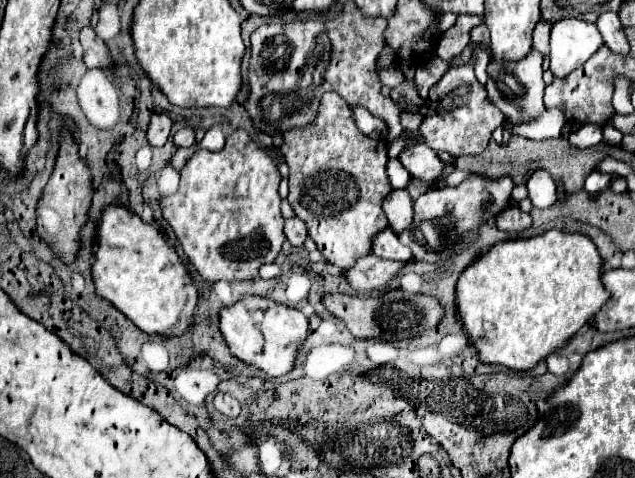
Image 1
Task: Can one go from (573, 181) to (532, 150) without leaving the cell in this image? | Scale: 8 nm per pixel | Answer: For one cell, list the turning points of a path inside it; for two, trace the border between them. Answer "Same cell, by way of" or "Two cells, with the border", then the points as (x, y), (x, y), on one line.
Same cell, by way of (557, 162)

